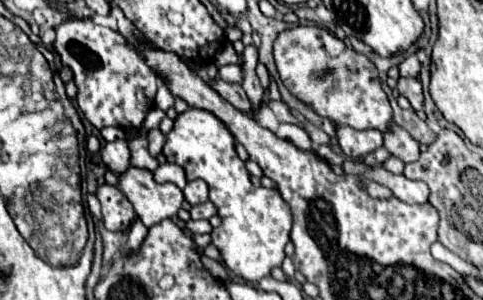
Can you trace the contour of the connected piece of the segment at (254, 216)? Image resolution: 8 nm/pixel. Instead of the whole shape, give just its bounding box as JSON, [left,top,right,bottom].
[163,109,291,283]

